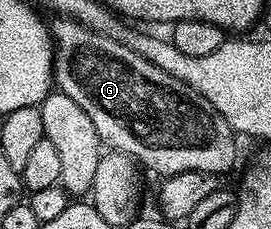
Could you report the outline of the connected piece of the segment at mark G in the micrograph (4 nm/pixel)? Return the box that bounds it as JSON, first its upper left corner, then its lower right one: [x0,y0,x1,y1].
[51,18,238,177]

